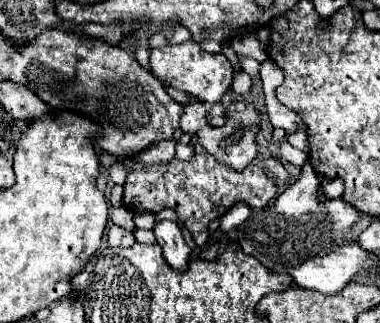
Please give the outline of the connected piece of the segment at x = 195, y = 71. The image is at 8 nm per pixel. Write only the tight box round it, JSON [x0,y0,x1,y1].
[150,42,234,104]

